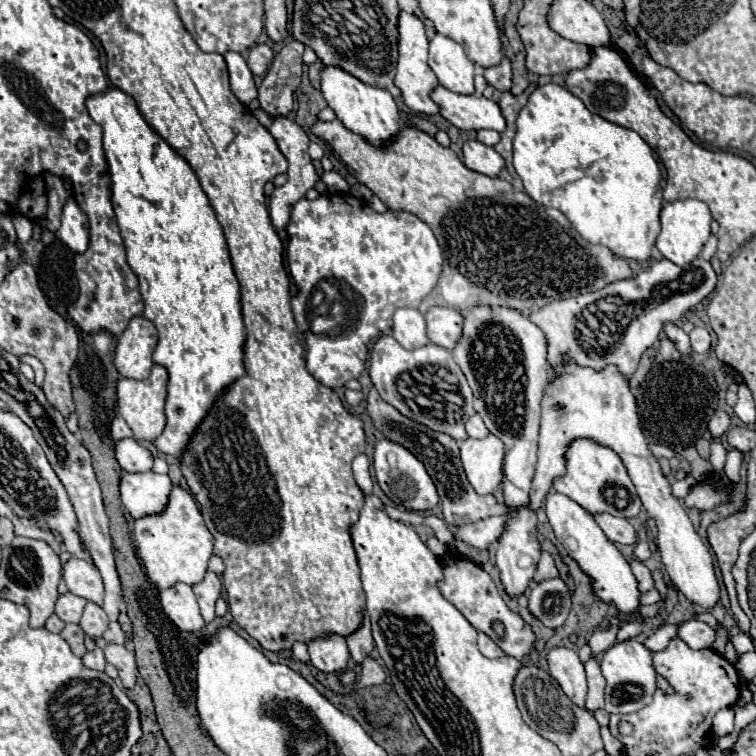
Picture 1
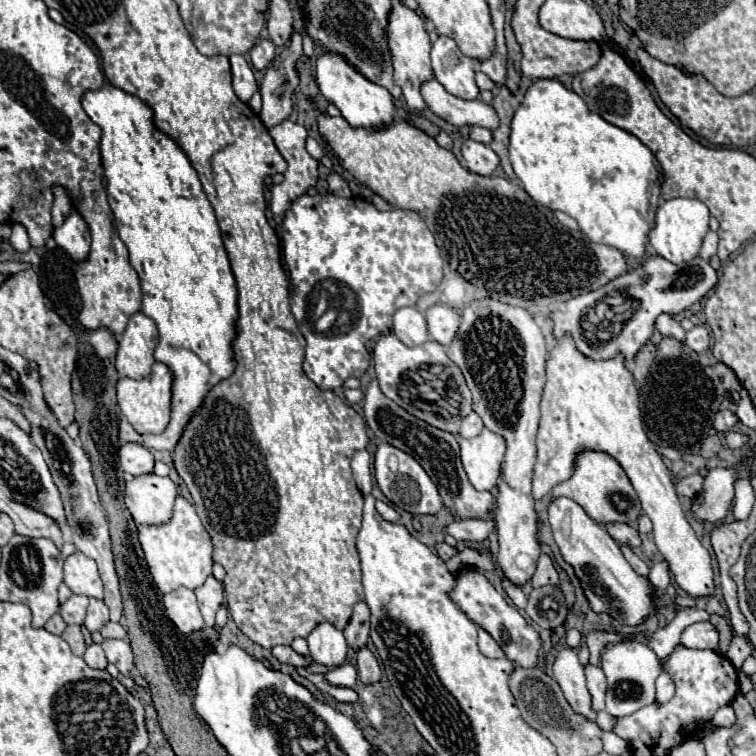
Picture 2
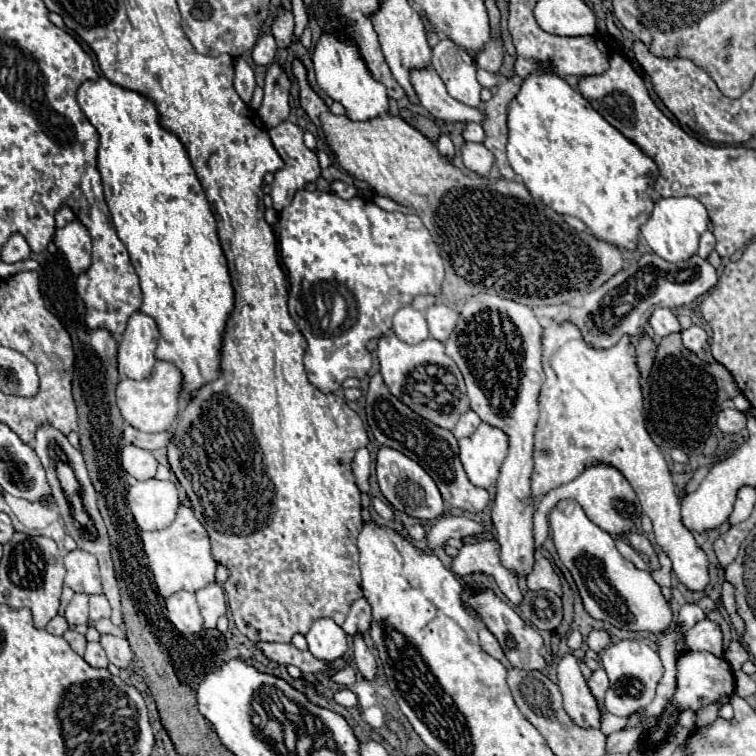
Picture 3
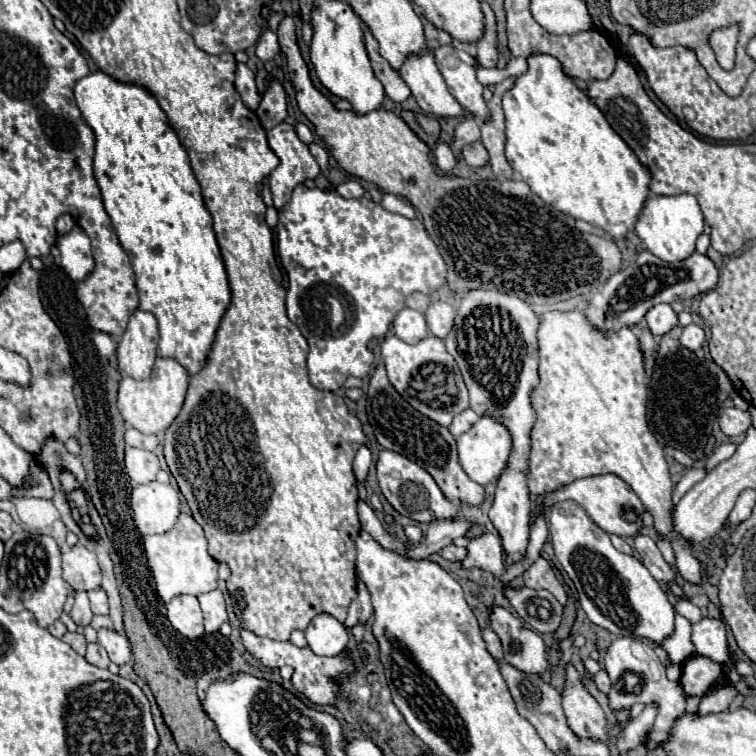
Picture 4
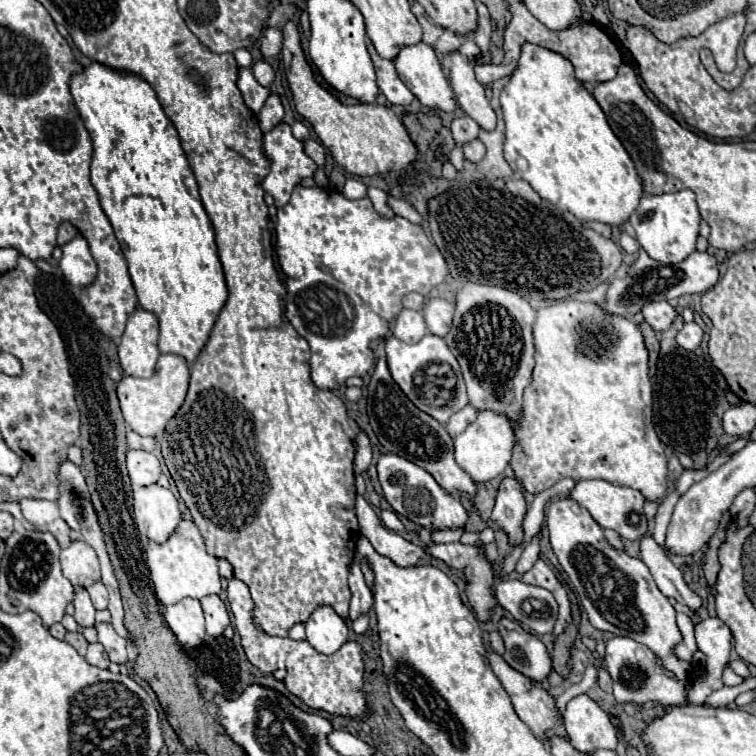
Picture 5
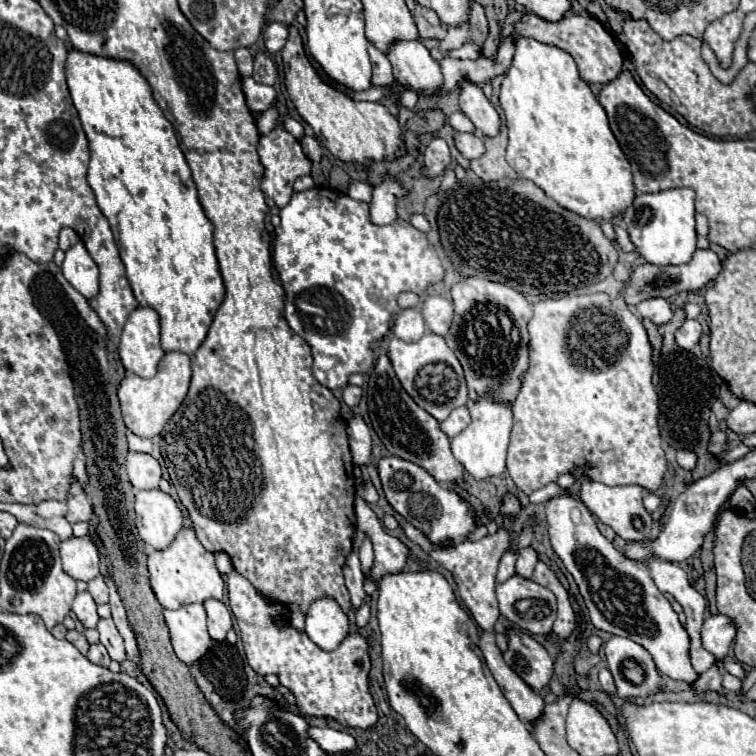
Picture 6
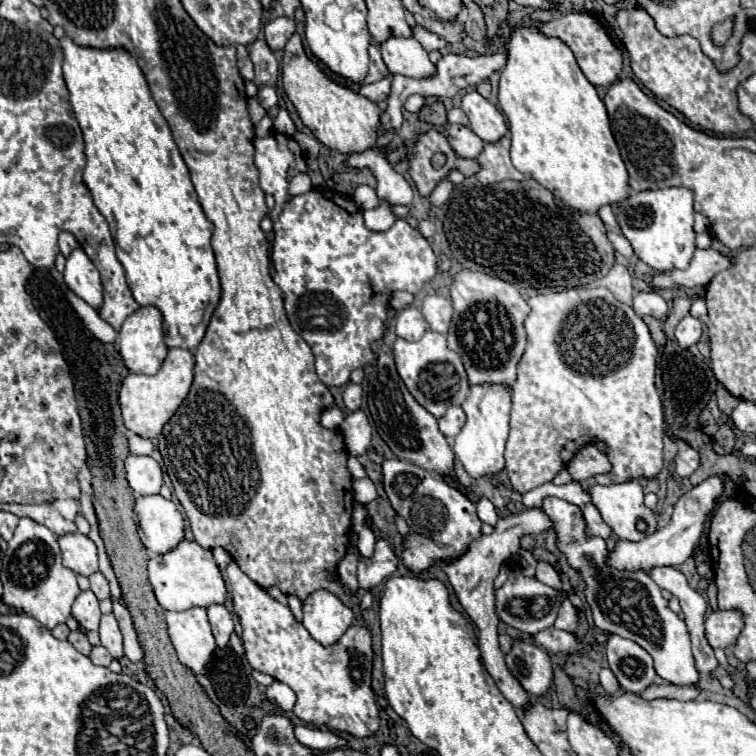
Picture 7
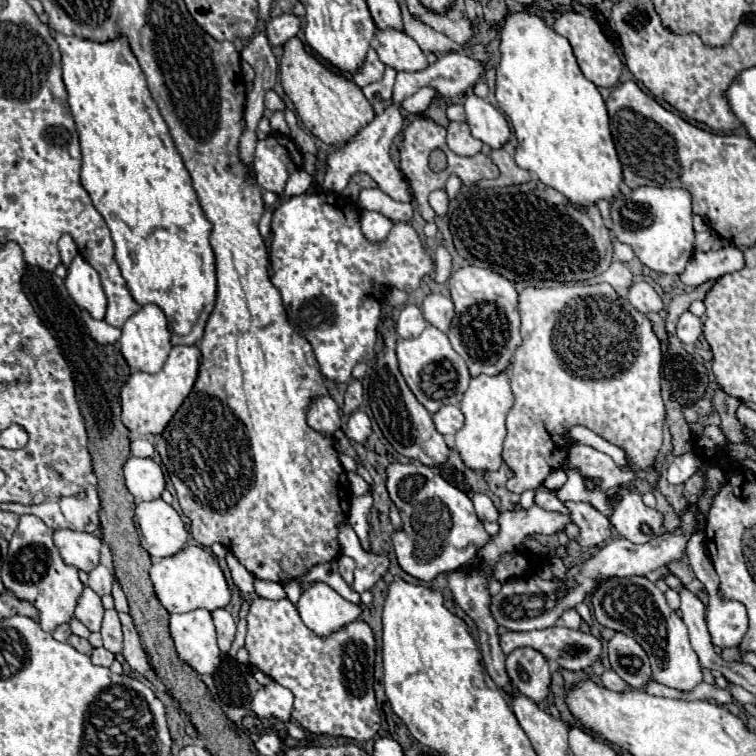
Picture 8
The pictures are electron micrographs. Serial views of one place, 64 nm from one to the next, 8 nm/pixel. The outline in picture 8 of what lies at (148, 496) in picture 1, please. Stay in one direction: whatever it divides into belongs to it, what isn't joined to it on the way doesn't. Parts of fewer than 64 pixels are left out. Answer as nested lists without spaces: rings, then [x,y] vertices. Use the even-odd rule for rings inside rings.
[[[162,498],[138,502],[136,522],[142,548],[152,558],[166,558],[186,546],[188,532],[180,514]]]

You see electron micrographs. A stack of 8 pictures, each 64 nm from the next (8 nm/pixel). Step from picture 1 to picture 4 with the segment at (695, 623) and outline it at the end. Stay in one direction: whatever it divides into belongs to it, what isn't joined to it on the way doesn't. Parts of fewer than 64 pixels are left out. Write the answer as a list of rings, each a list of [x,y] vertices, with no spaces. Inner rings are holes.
[[[702,618],[698,624],[692,626],[692,644],[696,654],[708,656],[718,664],[728,664],[730,648],[726,638],[726,624],[714,618]]]

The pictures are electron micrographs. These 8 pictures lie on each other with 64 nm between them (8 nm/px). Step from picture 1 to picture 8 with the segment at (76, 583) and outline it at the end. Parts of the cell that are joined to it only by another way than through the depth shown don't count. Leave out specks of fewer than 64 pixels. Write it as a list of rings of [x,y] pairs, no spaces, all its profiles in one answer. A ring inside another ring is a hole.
[[[56,530],[54,544],[60,548],[62,560],[78,570],[90,572],[98,566],[102,546],[100,538],[78,530]]]

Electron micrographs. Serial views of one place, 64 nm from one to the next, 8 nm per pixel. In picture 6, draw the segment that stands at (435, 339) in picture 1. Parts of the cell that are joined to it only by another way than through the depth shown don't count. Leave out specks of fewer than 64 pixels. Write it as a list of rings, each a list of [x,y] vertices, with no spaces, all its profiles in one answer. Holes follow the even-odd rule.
[[[428,296],[422,306],[422,314],[430,332],[438,336],[446,336],[452,322],[452,312],[454,312],[452,302],[442,296]]]

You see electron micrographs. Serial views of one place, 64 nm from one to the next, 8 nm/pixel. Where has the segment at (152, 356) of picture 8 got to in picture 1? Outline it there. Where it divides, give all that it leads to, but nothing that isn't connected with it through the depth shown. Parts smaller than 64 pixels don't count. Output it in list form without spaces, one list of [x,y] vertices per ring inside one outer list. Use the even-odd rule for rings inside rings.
[[[136,316],[130,320],[128,328],[122,332],[116,344],[114,364],[118,372],[126,378],[144,380],[150,376],[152,352],[158,342],[158,332],[150,320],[144,316]]]

